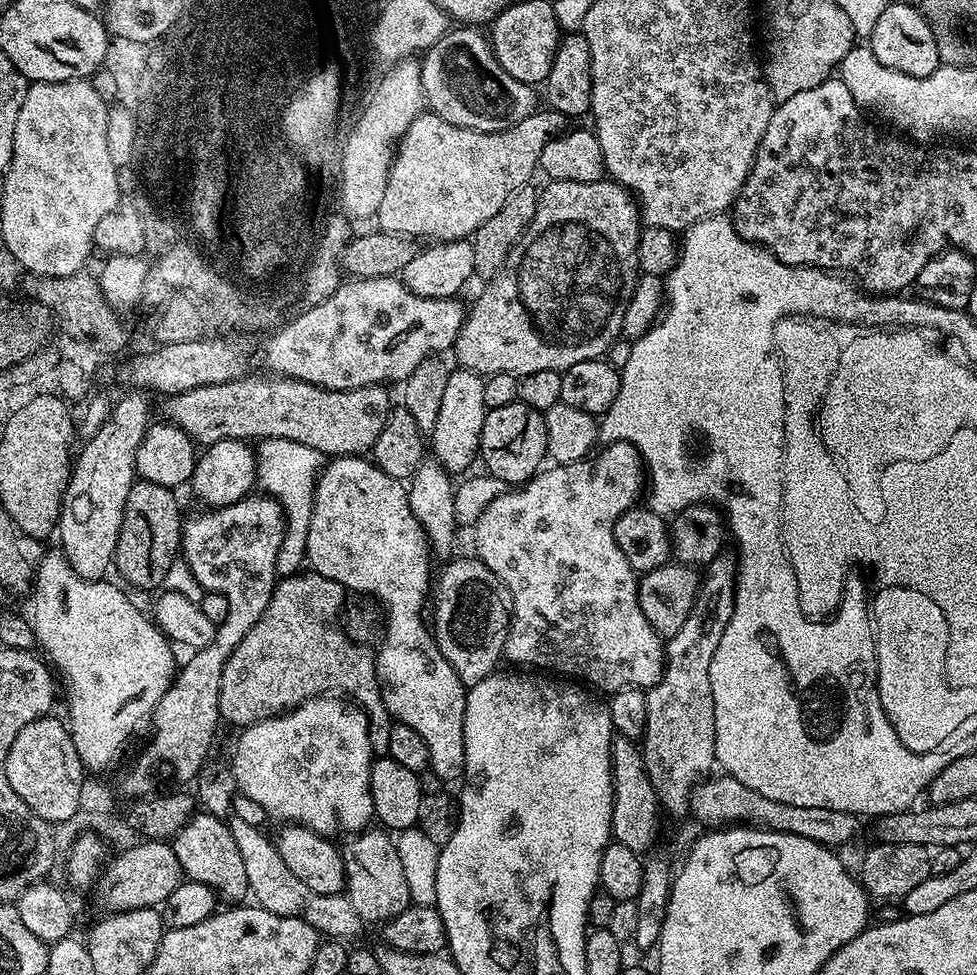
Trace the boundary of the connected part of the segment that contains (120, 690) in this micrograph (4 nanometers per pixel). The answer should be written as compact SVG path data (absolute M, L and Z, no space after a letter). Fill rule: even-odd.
M53 550L41 558L40 565L35 565L34 587L30 592L30 623L36 644L52 655L55 671L59 675L61 672L68 683L66 723L72 733L74 750L78 750L78 758L92 774L106 771L119 758L136 723L151 717L153 708L162 694L166 694L178 671L178 660L176 664L176 656L172 653L174 648L168 637L128 601L129 593L123 587L115 588L104 583L103 579L83 580L76 575L63 552Z

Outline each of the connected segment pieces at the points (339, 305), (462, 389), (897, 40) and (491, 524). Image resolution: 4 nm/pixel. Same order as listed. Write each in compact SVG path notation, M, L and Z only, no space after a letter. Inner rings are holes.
M379 276L378 278L370 278L362 280L359 278L349 279L347 282L341 283L340 288L332 297L326 298L321 305L314 306L313 309L306 310L300 316L293 316L287 322L267 337L268 341L264 344L264 364L269 373L277 376L287 376L290 380L301 380L302 382L310 382L319 388L329 388L330 390L354 390L355 388L368 388L371 384L381 386L391 385L391 380L407 381L410 374L414 374L414 370L418 370L418 366L429 359L433 354L444 354L444 352L455 345L460 329L464 326L464 318L466 315L465 305L460 305L461 301L456 298L446 300L435 300L434 298L426 298L411 292L404 284L403 279L396 276Z
M457 367L449 371L446 391L442 397L442 407L438 410L438 422L434 424L434 430L430 433L431 453L449 474L464 471L467 473L469 471L467 468L472 463L477 463L482 422L489 410L484 405L486 402L484 382L485 377L465 368Z
M888 3L882 14L878 14L878 22L874 22L874 30L866 37L866 44L871 48L874 58L878 58L878 62L884 66L916 78L924 78L941 67L941 41L932 27L931 19L915 3L912 4Z
M625 440L602 448L600 456L598 452L578 462L553 463L552 468L537 471L523 486L501 492L480 511L474 531L475 555L503 582L512 599L513 622L504 643L504 656L516 663L513 665L543 670L611 694L623 688L647 690L655 686L664 673L666 644L646 622L646 614L638 606L638 573L614 542L614 522L628 508L637 507L636 499L645 491L644 462L636 447Z

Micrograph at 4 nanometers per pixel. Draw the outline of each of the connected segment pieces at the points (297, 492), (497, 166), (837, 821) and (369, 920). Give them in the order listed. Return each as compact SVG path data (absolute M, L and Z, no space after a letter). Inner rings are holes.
M264 438L259 441L256 454L256 484L261 493L277 500L284 511L284 541L278 550L277 573L281 577L291 576L306 564L306 541L308 523L312 517L312 499L316 493L316 479L326 463L323 452L314 450L302 442L290 442L286 438Z
M431 110L421 112L395 146L386 192L381 208L375 214L375 219L380 220L379 231L424 239L424 242L449 242L471 237L490 218L494 218L498 210L502 210L502 202L506 202L518 186L529 183L533 179L531 176L537 175L546 142L560 135L569 124L569 117L560 112L537 110L501 132L475 132L454 126Z
M723 775L707 782L703 781L692 791L689 800L691 815L706 824L705 827L717 828L733 824L745 824L753 827L772 828L775 832L798 834L802 838L810 838L827 848L840 850L855 838L861 819L852 812L829 810L826 807L790 806L788 803L774 802L764 798L757 791L750 790L729 775Z
M372 831L355 833L349 839L352 841L342 848L346 895L350 906L358 910L358 914L368 926L393 919L412 904L410 890L406 887L406 874L402 871L402 862L398 859L395 839L387 831Z

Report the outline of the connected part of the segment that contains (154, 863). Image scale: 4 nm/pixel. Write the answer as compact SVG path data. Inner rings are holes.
M147 840L134 849L113 855L101 871L95 885L96 900L109 913L129 912L163 905L182 882L180 863L171 843Z

